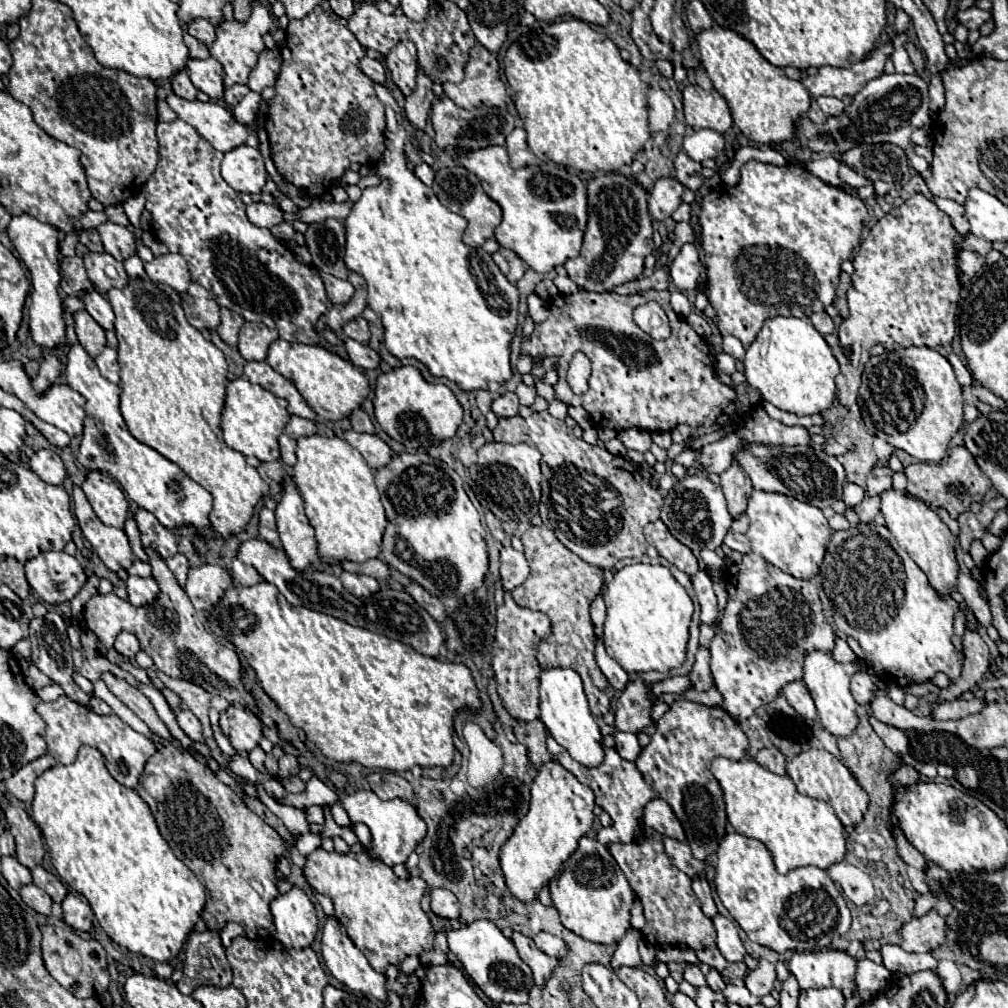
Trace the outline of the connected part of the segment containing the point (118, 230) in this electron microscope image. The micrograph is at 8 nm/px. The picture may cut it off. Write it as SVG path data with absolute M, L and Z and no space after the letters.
M106 221L98 227L98 233L102 237L104 251L110 253L114 259L124 261L136 253L134 247L134 233L130 233L126 227L120 227L112 221Z

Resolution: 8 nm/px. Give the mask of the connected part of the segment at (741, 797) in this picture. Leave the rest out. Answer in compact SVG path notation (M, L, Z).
M716 757L710 771L724 793L726 815L734 831L762 841L772 853L780 873L788 873L804 865L828 869L832 863L844 859L844 825L836 817L834 809L824 801L800 795L788 775L776 775L746 757L740 761Z

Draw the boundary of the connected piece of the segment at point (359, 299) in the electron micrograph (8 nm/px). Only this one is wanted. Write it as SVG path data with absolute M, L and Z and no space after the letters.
M350 271L348 275L348 281L356 287L354 297L344 305L344 309L340 309L340 323L348 323L350 319L358 317L362 314L362 311L367 306L367 286L366 281L362 281L362 275Z

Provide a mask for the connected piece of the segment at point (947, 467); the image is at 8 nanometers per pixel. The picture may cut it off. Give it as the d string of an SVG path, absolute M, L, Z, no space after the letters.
M954 447L950 449L950 455L942 459L940 463L916 463L908 465L904 469L908 477L908 487L906 491L920 497L922 501L934 505L934 507L944 507L952 519L956 519L960 513L968 511L974 501L982 501L986 491L990 489L990 479L980 471L976 465L974 457L968 453L966 447Z

